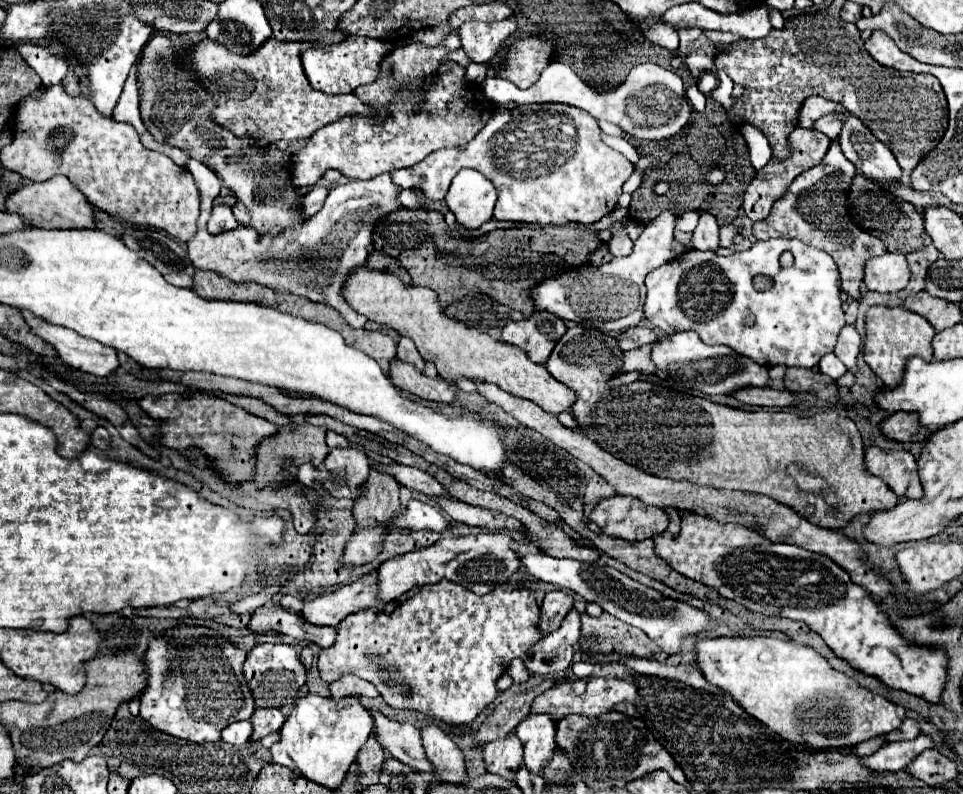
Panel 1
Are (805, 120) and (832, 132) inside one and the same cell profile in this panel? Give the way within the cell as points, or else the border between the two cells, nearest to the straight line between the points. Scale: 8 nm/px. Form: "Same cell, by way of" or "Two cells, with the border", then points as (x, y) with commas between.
Two cells, with the border (813, 129), (813, 125), (820, 118), (822, 118), (822, 116), (833, 114), (834, 112), (842, 110)

